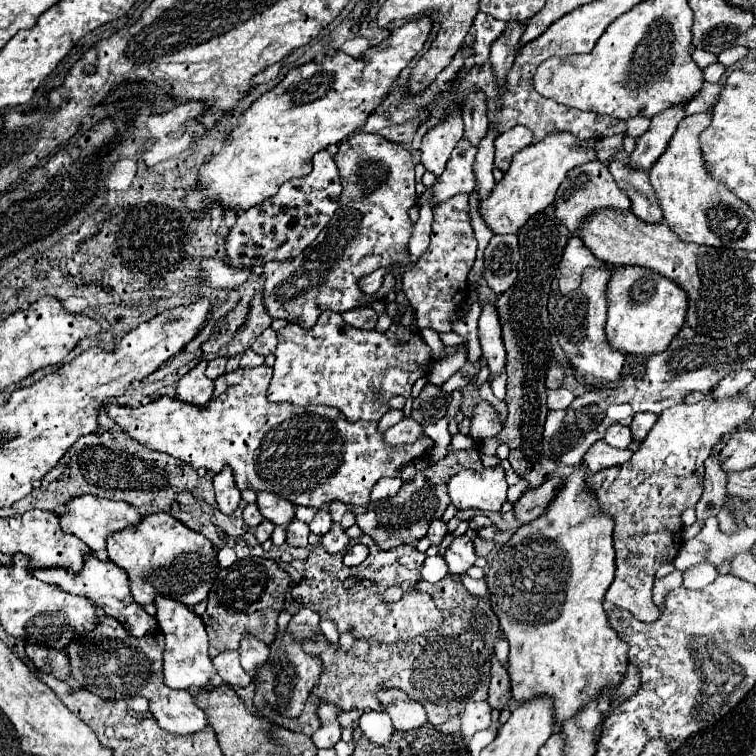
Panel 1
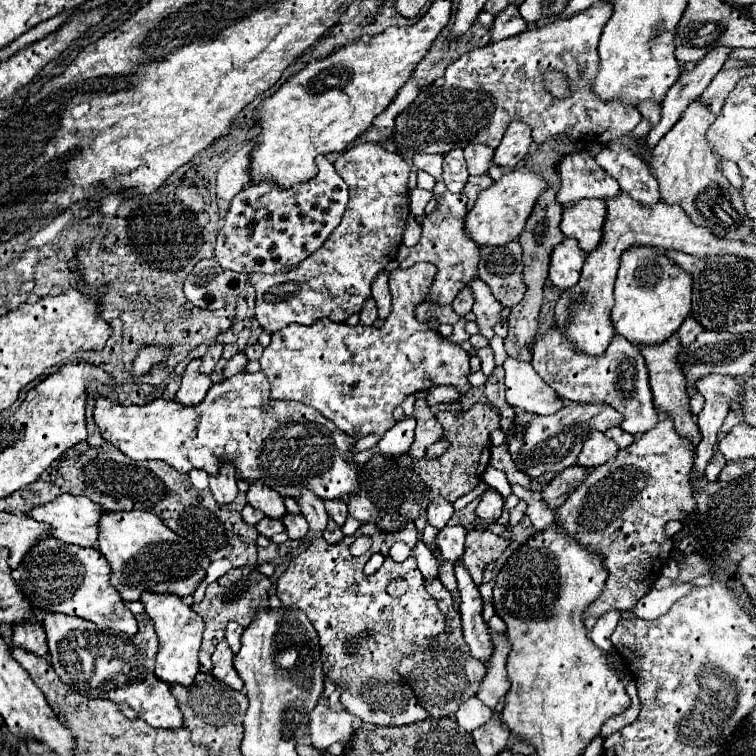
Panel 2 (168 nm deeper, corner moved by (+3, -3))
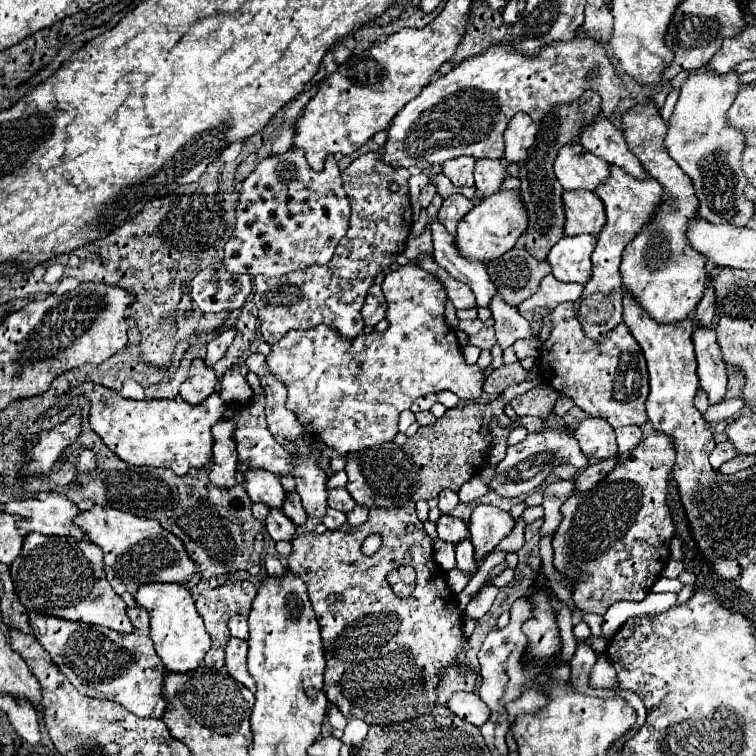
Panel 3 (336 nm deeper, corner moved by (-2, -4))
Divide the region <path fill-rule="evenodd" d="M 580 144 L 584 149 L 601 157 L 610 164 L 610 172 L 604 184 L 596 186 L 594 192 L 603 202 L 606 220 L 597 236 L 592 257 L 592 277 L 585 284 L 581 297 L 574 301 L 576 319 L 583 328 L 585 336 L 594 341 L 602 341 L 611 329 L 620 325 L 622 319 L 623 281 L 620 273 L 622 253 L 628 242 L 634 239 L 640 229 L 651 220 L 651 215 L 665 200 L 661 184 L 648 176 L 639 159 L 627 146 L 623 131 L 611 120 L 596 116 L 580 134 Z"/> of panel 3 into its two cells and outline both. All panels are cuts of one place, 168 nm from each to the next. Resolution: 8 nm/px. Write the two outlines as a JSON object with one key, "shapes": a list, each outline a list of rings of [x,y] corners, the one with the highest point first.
{"shapes":[[[[596,116],[581,132],[580,144],[608,164],[624,169],[624,172],[632,177],[648,178],[648,173],[643,169],[637,156],[629,151],[623,131],[620,131],[611,120]]],[[[610,165],[610,172],[604,184],[594,190],[605,207],[606,220],[597,236],[592,257],[592,277],[585,284],[581,297],[574,301],[576,319],[583,328],[585,336],[594,341],[602,341],[611,329],[620,325],[622,319],[623,281],[620,273],[622,253],[628,242],[634,239],[640,229],[651,220],[651,215],[665,200],[661,184],[648,176],[637,179],[624,172],[617,165]]]]}

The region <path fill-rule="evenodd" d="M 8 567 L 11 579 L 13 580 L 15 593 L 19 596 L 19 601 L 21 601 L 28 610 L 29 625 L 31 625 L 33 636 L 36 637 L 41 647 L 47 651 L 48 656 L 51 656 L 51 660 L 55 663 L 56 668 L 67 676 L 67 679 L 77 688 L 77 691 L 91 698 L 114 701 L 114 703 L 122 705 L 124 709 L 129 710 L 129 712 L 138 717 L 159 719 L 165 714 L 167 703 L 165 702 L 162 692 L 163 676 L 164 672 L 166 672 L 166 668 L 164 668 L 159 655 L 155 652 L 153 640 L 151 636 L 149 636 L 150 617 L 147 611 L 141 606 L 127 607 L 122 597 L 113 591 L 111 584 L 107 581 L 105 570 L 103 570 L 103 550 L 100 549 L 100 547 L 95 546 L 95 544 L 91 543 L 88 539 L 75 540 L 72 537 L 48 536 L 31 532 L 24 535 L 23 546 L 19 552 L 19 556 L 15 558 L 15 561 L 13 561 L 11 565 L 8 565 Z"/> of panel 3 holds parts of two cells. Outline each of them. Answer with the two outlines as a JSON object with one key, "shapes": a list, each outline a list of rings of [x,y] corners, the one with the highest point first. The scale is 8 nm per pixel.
{"shapes":[[[[28,533],[24,535],[19,556],[8,567],[15,593],[28,612],[103,626],[118,633],[133,631],[125,601],[107,581],[103,550],[88,539]]],[[[136,606],[128,607],[126,612],[133,624],[131,633],[118,633],[103,626],[67,621],[37,612],[28,612],[28,619],[37,642],[77,691],[91,698],[114,701],[135,716],[159,719],[167,708],[162,694],[166,668],[149,636],[147,611]]]]}

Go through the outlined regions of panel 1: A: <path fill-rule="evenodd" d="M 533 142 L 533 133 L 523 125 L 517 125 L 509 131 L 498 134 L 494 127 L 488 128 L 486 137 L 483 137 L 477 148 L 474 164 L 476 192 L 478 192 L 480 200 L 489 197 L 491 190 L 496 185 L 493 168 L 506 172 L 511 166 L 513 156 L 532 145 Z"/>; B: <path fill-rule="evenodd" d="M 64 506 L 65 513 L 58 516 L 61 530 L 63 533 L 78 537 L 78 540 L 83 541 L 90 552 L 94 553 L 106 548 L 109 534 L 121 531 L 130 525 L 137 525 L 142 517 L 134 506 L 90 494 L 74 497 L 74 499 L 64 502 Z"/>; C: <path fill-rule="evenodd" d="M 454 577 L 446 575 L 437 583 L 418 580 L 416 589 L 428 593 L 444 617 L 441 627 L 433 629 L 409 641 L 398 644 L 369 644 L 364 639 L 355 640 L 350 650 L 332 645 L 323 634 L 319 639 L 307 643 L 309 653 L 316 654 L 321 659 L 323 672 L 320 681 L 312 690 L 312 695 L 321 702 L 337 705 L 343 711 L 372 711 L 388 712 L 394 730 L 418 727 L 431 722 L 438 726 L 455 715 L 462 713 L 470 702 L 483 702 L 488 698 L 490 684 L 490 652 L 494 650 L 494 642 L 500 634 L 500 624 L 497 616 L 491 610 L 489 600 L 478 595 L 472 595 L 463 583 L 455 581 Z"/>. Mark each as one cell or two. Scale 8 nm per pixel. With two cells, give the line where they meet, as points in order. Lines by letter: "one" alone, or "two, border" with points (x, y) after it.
A: two, border (498, 134), (493, 140), (494, 166)
B: one
C: two, border (384, 711), (375, 694), (381, 688), (397, 687), (423, 707), (428, 721)

